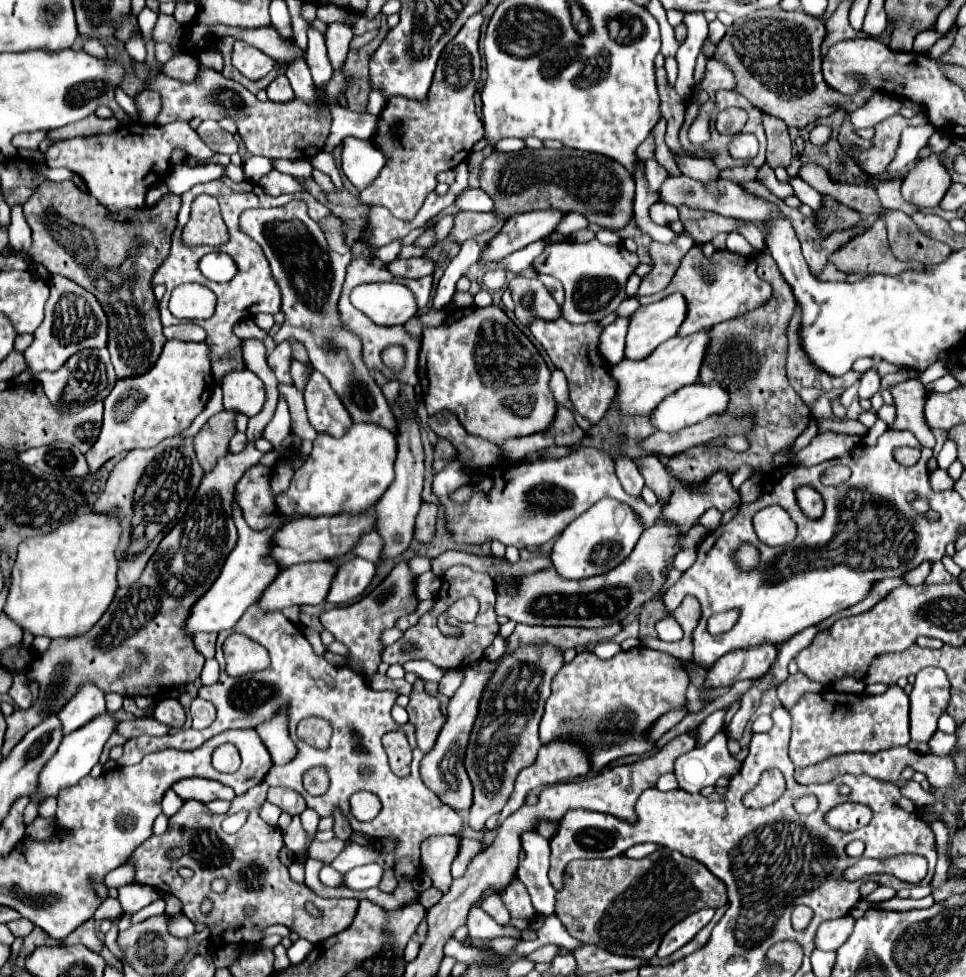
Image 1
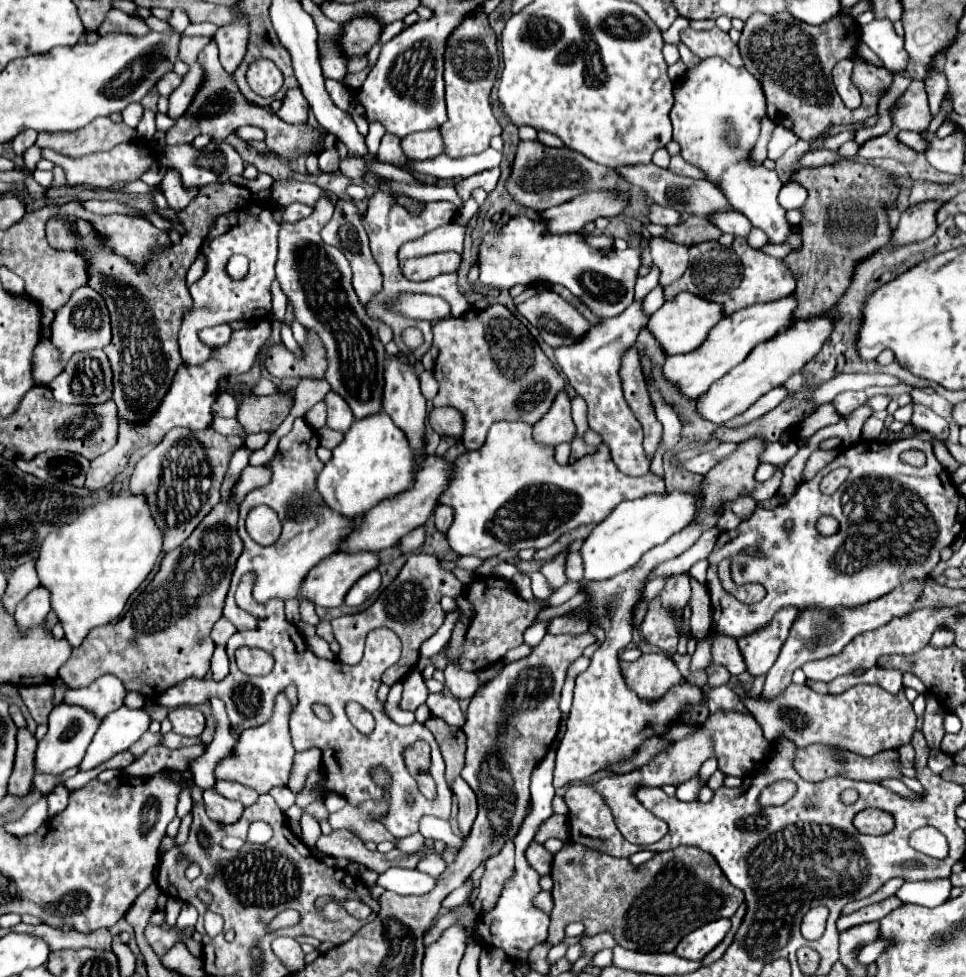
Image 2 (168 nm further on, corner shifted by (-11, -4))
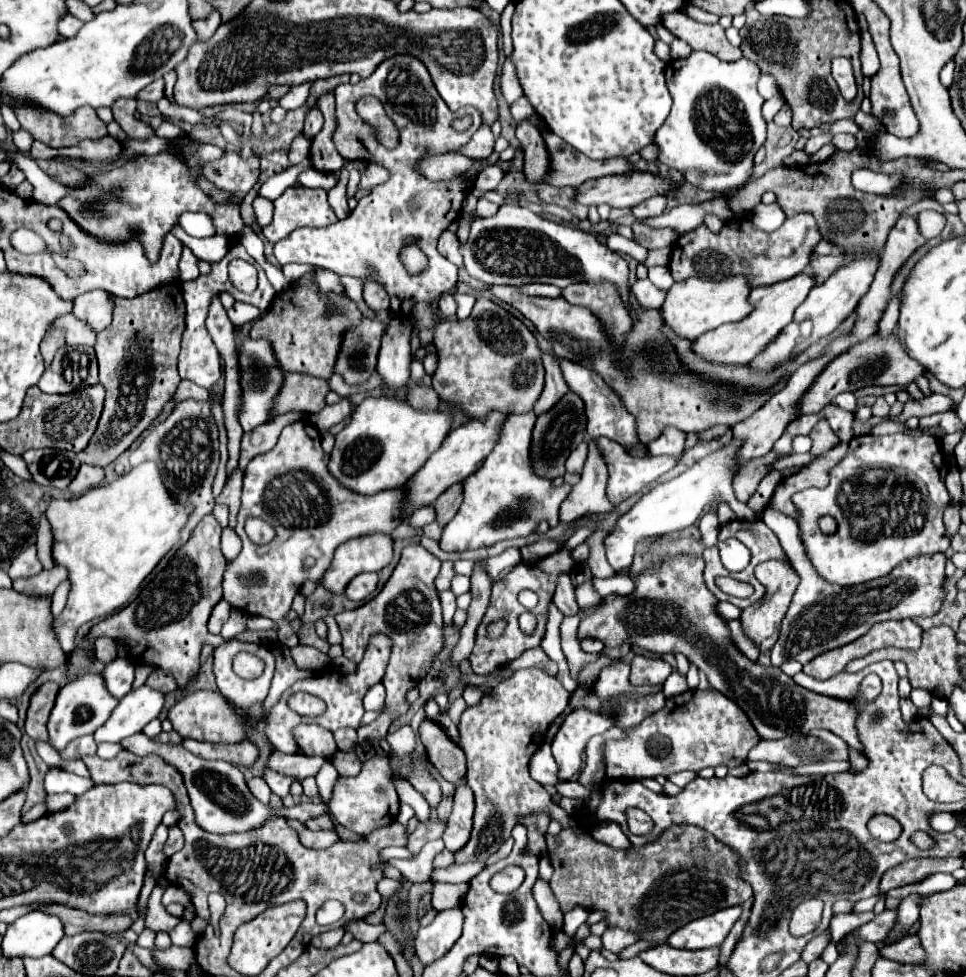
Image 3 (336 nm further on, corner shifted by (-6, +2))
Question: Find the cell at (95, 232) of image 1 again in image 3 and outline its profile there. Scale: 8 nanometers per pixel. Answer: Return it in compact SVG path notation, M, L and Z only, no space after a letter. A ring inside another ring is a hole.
M169 282L149 290L139 298L119 298L111 294L115 304L113 322L97 334L95 352L99 360L99 382L105 386L105 408L89 446L79 452L79 460L89 466L109 466L121 456L163 412L179 384L177 356L185 330L185 302L181 282Z

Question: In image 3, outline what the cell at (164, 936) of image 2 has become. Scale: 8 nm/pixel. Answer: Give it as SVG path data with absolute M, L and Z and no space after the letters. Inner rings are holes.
M157 884L155 890L151 892L147 904L148 910L147 916L145 916L145 928L153 930L153 932L167 932L169 934L177 926L179 918L175 918L175 916L171 916L171 914L165 912L165 908L163 908L161 902L164 891L165 889Z

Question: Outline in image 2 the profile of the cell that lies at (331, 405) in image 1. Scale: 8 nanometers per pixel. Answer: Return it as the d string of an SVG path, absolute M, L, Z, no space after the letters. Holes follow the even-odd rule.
M328 392L324 400L328 404L328 428L340 430L340 432L348 432L348 428L354 422L354 416L352 416L350 406L336 392Z

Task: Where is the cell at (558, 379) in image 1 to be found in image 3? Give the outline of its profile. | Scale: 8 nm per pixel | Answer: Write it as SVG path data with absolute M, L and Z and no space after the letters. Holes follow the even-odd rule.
M585 439L575 450L571 451L566 462L566 471L572 474L581 474L588 454L588 440Z

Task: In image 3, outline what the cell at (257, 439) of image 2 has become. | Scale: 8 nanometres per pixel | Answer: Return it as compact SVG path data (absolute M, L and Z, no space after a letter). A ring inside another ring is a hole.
M287 412L283 416L277 416L273 422L267 422L267 424L261 424L257 428L253 428L251 432L245 432L243 434L243 440L241 440L241 458L239 458L239 466L241 470L245 470L247 462L261 454L261 452L267 452L279 438L281 430L291 424L291 422L297 422L299 418L303 416L297 416L297 412Z

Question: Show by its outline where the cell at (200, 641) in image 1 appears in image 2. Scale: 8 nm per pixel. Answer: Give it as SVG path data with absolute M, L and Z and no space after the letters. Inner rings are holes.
M220 618L220 620L214 624L214 628L212 628L212 640L214 640L216 644L222 644L222 646L224 646L234 632L236 632L236 626L234 626L228 618Z

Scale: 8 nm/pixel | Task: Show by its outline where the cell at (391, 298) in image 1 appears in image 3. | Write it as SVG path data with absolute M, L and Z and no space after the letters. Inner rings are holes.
M445 294L443 298L439 298L437 308L441 310L441 314L443 314L445 318L453 318L453 316L455 316L455 310L457 310L457 304L455 304L455 300L453 300L451 294Z

